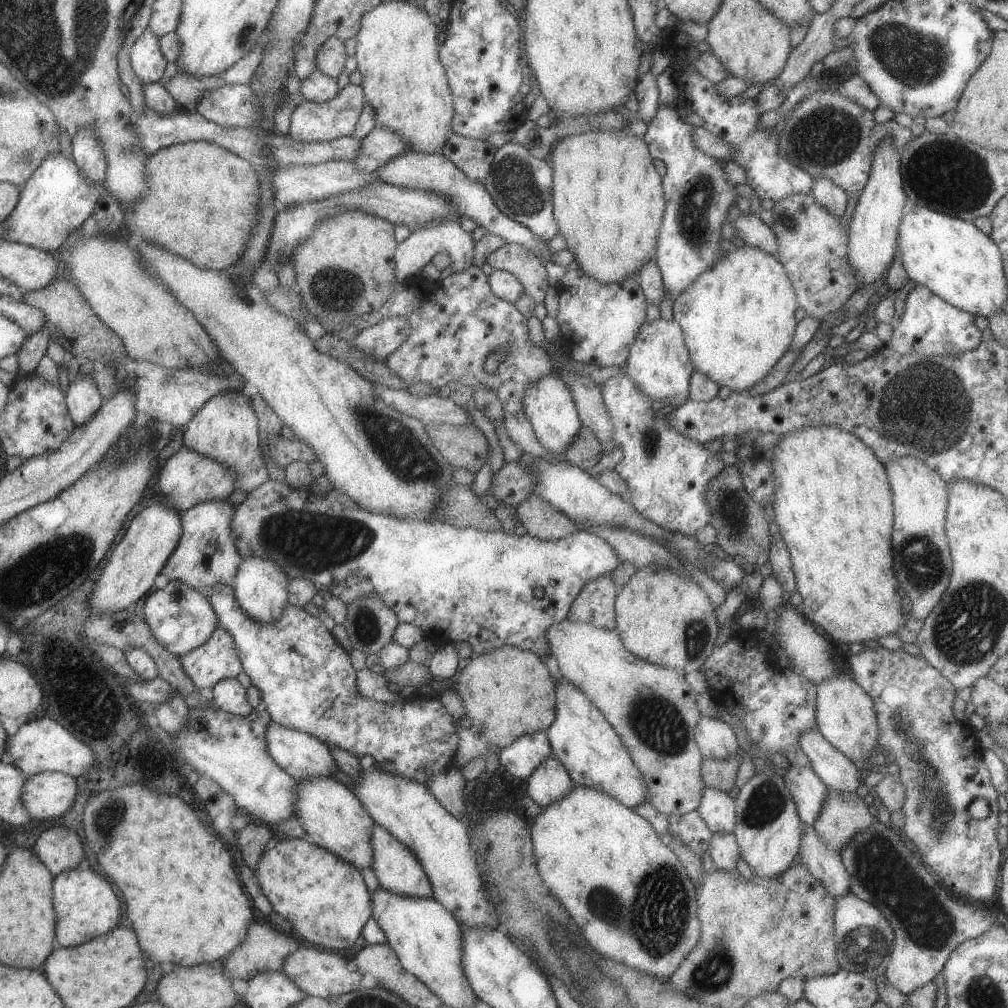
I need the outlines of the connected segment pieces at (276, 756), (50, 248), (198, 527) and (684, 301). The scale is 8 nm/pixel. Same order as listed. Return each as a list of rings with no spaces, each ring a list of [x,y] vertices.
[[[269,722],[265,732],[263,732],[263,740],[265,740],[265,746],[269,750],[269,756],[291,776],[295,778],[297,782],[305,782],[309,778],[315,778],[315,776],[321,776],[321,778],[329,778],[331,776],[331,770],[335,770],[335,760],[327,748],[325,742],[321,742],[319,738],[307,734],[307,732],[301,732],[297,728],[291,728],[291,726],[281,726],[277,722]]]
[[[57,152],[45,158],[41,166],[33,172],[29,182],[19,190],[19,202],[13,214],[3,222],[7,232],[1,240],[41,248],[49,254],[55,254],[55,250],[65,242],[65,238],[93,214],[97,200],[105,192],[105,178],[99,184],[93,184],[89,178],[81,174],[73,158]]]
[[[207,500],[199,502],[193,508],[185,510],[181,514],[181,540],[173,554],[169,556],[167,564],[163,566],[161,574],[169,580],[179,580],[191,586],[193,590],[199,590],[205,594],[209,586],[215,586],[217,582],[225,582],[233,586],[233,576],[237,570],[237,564],[241,564],[241,552],[235,548],[235,536],[231,530],[231,518],[235,514],[237,506],[229,500]]]
[[[735,242],[735,250],[723,252],[723,256],[709,270],[701,272],[693,284],[689,284],[671,302],[673,318],[683,330],[693,368],[715,380],[719,388],[727,386],[731,392],[749,392],[757,382],[761,382],[791,348],[791,340],[797,328],[793,318],[795,308],[799,308],[797,296],[785,268],[773,254],[745,246],[741,242]]]

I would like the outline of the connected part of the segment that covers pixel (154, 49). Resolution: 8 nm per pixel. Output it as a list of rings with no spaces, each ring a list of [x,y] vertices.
[[[147,26],[129,50],[131,68],[143,84],[157,84],[165,70],[165,56],[161,54],[159,36]]]

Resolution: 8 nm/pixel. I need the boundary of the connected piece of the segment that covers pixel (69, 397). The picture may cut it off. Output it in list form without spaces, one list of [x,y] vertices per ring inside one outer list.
[[[75,374],[75,378],[69,382],[65,390],[67,412],[73,418],[75,426],[81,426],[89,416],[93,416],[101,402],[103,398],[97,390],[95,380],[87,374]]]

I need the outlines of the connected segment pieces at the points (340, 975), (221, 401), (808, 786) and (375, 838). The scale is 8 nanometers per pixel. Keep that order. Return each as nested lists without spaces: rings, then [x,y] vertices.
[[[301,946],[293,954],[289,954],[287,960],[283,962],[283,974],[287,974],[295,982],[295,986],[301,988],[307,996],[331,1000],[331,998],[339,998],[343,994],[349,994],[349,992],[355,992],[361,988],[359,982],[361,982],[363,974],[349,972],[345,966],[347,966],[347,960],[343,956],[339,956],[339,952],[329,952],[329,950],[319,952],[319,948]]]
[[[223,392],[213,398],[209,398],[197,412],[195,416],[187,422],[185,432],[183,432],[183,446],[189,450],[197,450],[199,454],[205,454],[207,458],[213,458],[217,462],[225,462],[227,466],[233,468],[237,474],[235,478],[235,490],[243,490],[251,494],[255,488],[265,484],[269,480],[267,466],[257,454],[259,446],[259,422],[257,416],[247,400],[245,394],[241,392]]]
[[[789,766],[785,782],[787,790],[793,796],[801,822],[805,824],[805,828],[815,828],[815,820],[823,808],[829,790],[823,786],[823,782],[817,778],[817,774],[811,768]]]
[[[373,824],[373,830],[369,834],[369,842],[371,842],[371,852],[373,852],[371,870],[375,872],[381,888],[395,892],[399,896],[409,896],[409,898],[431,898],[433,896],[431,880],[427,878],[425,870],[421,868],[421,862],[417,860],[417,856],[405,844],[401,844],[395,836],[391,836],[379,824]]]

